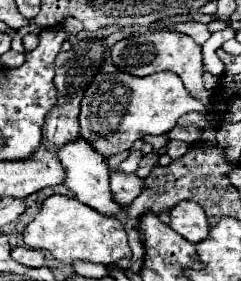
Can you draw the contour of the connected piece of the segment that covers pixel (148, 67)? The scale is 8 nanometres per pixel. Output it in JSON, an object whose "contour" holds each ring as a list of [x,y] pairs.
{"contour":[[[156,31],[156,33],[134,35],[124,41],[118,41],[110,51],[110,59],[122,73],[130,73],[136,77],[146,77],[146,75],[160,73],[160,71],[172,71],[172,73],[180,75],[184,87],[188,89],[188,93],[192,97],[200,99],[208,107],[208,111],[212,109],[212,105],[210,105],[212,95],[202,85],[202,47],[188,35],[174,33],[174,31]]]}

